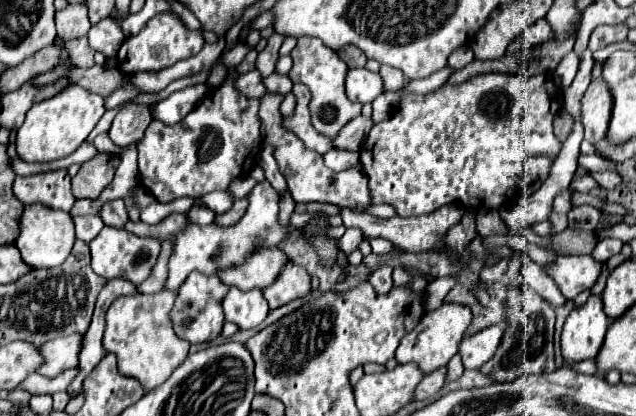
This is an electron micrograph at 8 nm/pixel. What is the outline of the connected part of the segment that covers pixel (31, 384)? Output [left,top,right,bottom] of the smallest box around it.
[19,368,77,394]

